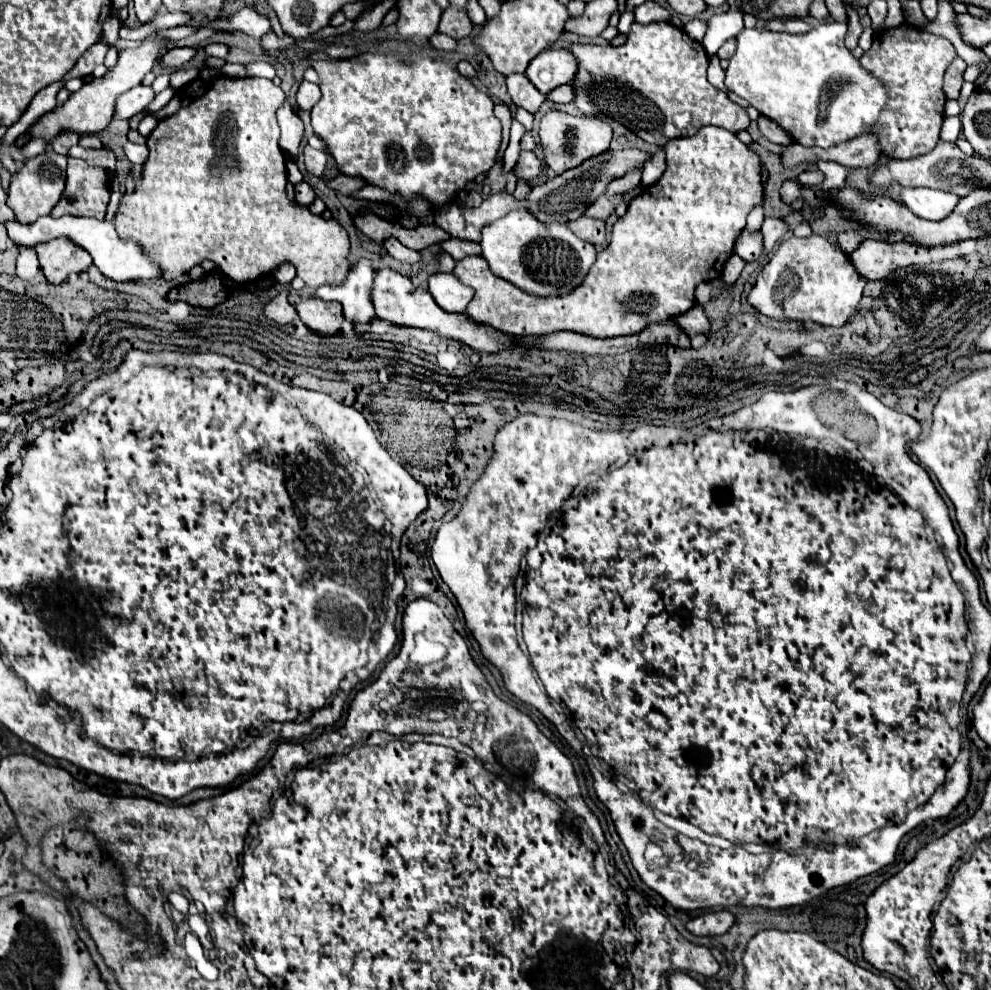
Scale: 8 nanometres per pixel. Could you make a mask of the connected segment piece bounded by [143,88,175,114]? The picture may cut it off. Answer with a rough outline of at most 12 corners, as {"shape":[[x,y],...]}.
{"shape":[[165,88],[143,112],[155,114],[169,104],[175,90]]}

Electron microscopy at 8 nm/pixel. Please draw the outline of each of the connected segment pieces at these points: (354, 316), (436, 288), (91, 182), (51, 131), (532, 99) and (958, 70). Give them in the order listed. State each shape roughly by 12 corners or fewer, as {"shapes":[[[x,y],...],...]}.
{"shapes":[[[359,260],[343,286],[321,286],[353,324],[375,320],[369,260]],[[453,272],[433,274],[429,292],[447,312],[465,312],[473,290]],[[69,158],[51,216],[105,218],[109,172]],[[163,40],[121,50],[117,66],[83,84],[29,130],[49,144],[65,130],[95,134],[117,96],[141,84]],[[523,74],[507,76],[513,102],[535,114],[545,100]],[[956,56],[944,76],[948,99],[958,99],[967,64]]]}

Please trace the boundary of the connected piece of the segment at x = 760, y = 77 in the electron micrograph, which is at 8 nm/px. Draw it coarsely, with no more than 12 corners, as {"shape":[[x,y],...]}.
{"shape":[[743,30],[727,90],[829,148],[887,102],[843,40]]}

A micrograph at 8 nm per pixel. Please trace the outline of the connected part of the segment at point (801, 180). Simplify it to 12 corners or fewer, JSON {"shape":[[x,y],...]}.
{"shape":[[801,172],[795,182],[799,186],[819,186],[821,172]]}

